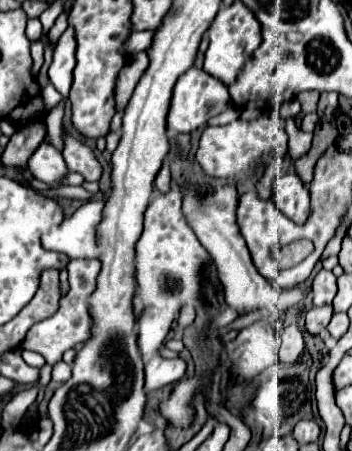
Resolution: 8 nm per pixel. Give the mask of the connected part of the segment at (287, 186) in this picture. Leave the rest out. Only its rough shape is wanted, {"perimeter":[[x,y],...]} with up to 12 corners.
{"perimeter":[[295,173],[275,179],[271,201],[293,223],[311,215],[309,189]]}

